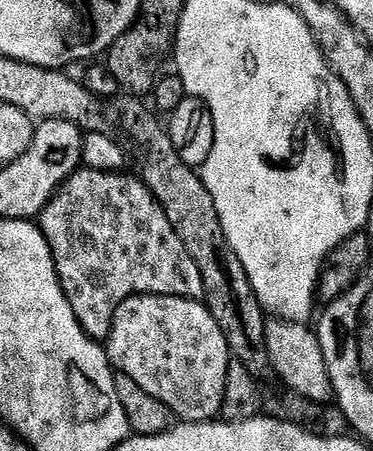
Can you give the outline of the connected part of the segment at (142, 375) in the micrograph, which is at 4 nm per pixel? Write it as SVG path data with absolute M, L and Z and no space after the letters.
M176 295L129 297L113 317L105 350L116 372L133 377L145 393L169 405L176 420L210 423L222 412L225 373L233 356L206 302Z

